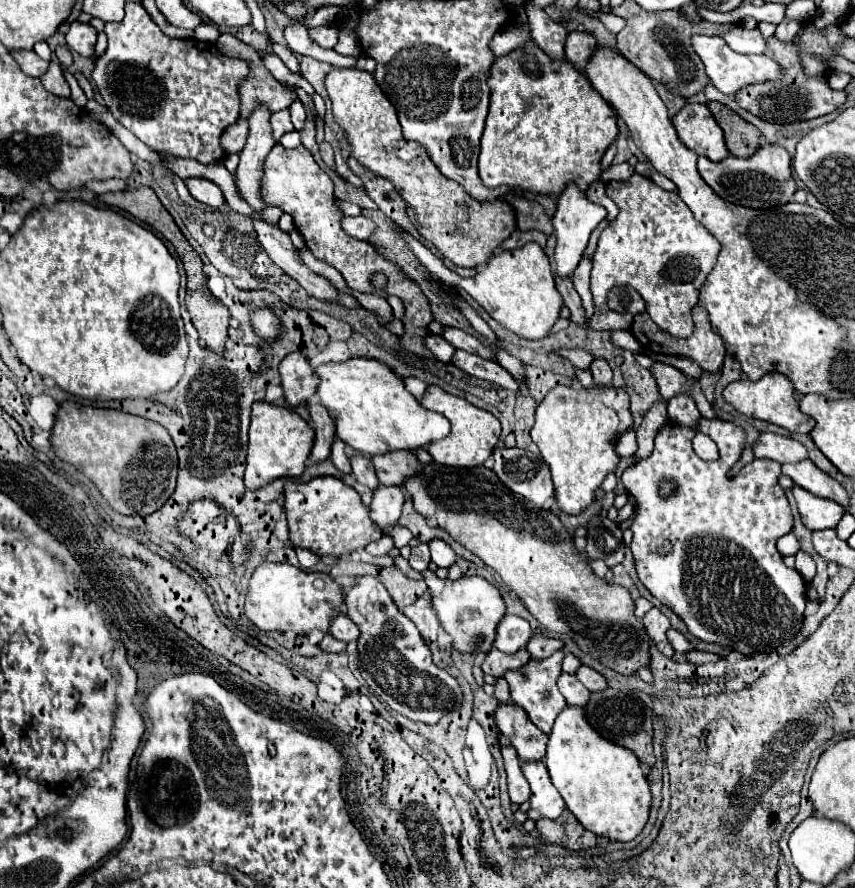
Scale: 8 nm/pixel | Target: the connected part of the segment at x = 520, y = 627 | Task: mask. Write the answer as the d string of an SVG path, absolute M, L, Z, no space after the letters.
M506 615L496 629L494 647L502 653L516 653L528 645L530 637L532 637L532 629L526 619L516 615Z

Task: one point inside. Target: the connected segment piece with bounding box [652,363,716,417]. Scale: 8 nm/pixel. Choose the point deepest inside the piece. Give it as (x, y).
(671, 381)

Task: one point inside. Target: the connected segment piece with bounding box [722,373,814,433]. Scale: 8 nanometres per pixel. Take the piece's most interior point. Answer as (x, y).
(771, 399)

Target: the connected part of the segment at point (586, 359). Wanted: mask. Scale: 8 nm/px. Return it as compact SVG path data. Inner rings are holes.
M572 349L572 351L558 351L558 355L570 359L578 369L588 369L592 363L592 357L584 349Z

